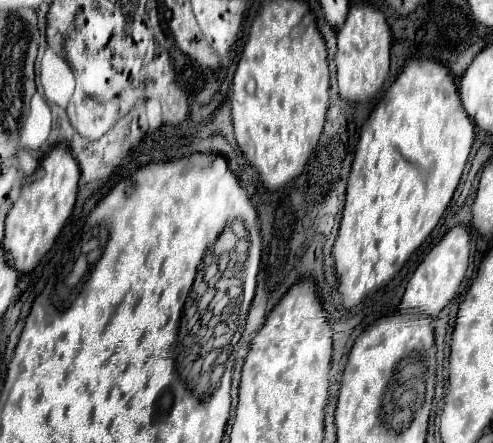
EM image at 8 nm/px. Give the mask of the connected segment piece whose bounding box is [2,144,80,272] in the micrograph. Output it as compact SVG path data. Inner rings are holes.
M66 144L54 146L40 162L38 170L32 174L30 184L22 186L20 198L14 202L6 216L6 236L2 242L6 260L18 272L30 272L36 268L40 258L48 254L68 216L72 214L76 202L80 168Z

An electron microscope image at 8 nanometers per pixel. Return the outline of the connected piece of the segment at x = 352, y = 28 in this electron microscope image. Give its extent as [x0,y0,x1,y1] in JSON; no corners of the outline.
[336,4,390,102]

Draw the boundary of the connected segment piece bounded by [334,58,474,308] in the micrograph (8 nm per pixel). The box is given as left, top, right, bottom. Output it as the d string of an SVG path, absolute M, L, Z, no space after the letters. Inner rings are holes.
M416 58L406 62L392 86L384 92L378 106L370 112L356 144L356 154L346 188L346 204L334 244L334 264L340 278L344 308L354 308L372 290L378 290L388 280L392 280L410 258L410 254L430 236L460 182L474 142L472 130L474 124L462 108L458 88L450 70L430 58Z

